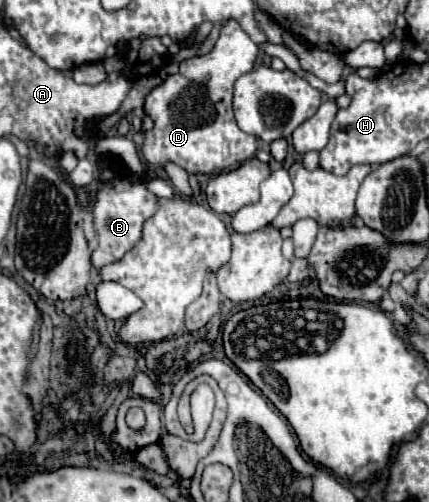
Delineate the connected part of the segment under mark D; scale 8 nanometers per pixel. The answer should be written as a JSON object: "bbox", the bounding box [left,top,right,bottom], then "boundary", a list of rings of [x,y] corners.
{"bbox":[141,18,259,174],"boundary":[[[231,18],[223,24],[219,40],[207,56],[201,56],[201,58],[193,56],[189,60],[183,60],[179,64],[177,74],[169,76],[163,84],[153,88],[145,100],[145,114],[155,120],[155,128],[145,134],[145,142],[141,148],[145,160],[153,166],[163,166],[165,162],[171,160],[171,162],[183,166],[189,174],[213,174],[213,172],[237,168],[245,160],[253,158],[259,148],[259,140],[251,134],[245,134],[237,126],[231,102],[233,102],[235,80],[253,70],[257,54],[259,54],[257,44],[251,42],[251,38],[243,32],[239,22]]]}

